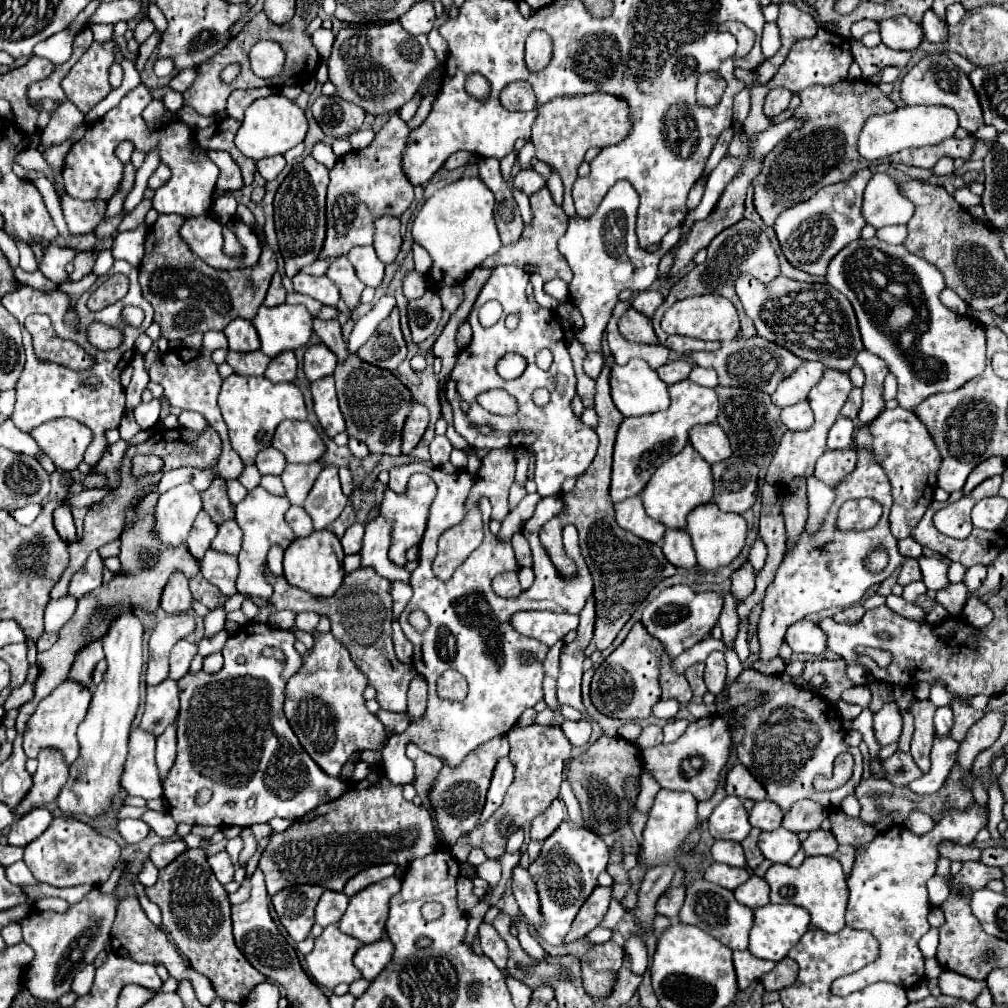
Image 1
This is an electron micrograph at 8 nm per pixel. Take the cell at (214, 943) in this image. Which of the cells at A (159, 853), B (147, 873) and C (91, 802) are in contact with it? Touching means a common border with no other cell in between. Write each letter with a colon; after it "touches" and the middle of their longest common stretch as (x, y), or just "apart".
A: touches (173, 860)
B: touches (155, 882)
C: apart

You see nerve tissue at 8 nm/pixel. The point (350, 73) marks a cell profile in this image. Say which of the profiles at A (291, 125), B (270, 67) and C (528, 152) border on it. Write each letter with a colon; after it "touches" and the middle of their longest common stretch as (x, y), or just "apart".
A: apart
B: apart
C: apart

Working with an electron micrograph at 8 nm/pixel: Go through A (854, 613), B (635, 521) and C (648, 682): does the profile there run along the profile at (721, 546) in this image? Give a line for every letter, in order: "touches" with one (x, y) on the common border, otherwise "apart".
A: apart
B: apart
C: apart

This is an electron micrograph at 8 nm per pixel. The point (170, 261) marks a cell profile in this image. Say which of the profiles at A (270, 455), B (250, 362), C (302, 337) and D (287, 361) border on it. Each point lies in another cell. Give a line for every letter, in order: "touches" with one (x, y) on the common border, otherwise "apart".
A: apart
B: apart
C: touches (256, 311)
D: apart

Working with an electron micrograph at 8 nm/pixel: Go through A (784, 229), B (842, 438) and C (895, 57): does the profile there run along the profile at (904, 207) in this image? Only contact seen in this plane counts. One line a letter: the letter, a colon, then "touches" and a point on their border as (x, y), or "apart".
A: touches (863, 198)
B: apart
C: apart

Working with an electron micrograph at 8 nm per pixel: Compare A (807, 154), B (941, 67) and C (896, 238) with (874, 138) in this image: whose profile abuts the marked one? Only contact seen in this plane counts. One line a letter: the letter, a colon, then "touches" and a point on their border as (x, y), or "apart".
A: touches (860, 133)
B: touches (937, 105)
C: apart

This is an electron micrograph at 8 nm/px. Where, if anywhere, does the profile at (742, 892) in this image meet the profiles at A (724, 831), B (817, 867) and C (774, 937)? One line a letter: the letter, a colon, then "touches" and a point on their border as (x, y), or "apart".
A: apart
B: touches (769, 888)
C: touches (760, 906)

